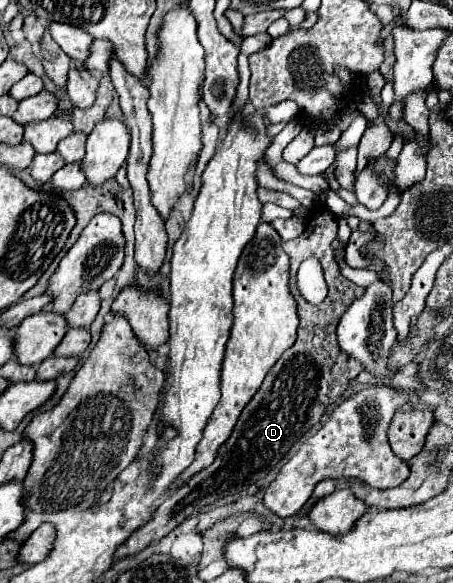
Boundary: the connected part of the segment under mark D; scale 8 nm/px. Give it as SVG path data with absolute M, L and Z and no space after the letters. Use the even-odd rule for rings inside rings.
M317 205L317 209L313 207L307 217L305 231L297 239L283 243L283 249L291 259L291 279L293 279L291 291L293 295L299 295L297 305L299 305L301 323L295 345L281 355L275 367L271 367L263 385L243 409L231 437L219 447L215 461L209 467L195 473L181 487L177 487L175 493L169 493L169 497L155 511L153 519L143 527L139 527L131 535L131 539L127 539L125 545L117 551L117 559L137 553L145 549L151 541L165 537L181 521L185 521L189 515L197 513L205 505L211 505L233 493L241 493L251 483L267 477L267 473L287 455L293 443L321 421L325 407L331 405L335 399L339 399L341 393L347 389L347 383L363 371L361 363L357 363L353 357L343 355L337 342L336 329L341 315L357 297L365 293L365 289L343 279L333 253L335 237L337 237L337 215L329 207ZM311 255L317 255L321 259L321 265L325 269L325 281L329 285L327 299L317 307L307 303L295 285L299 263Z

